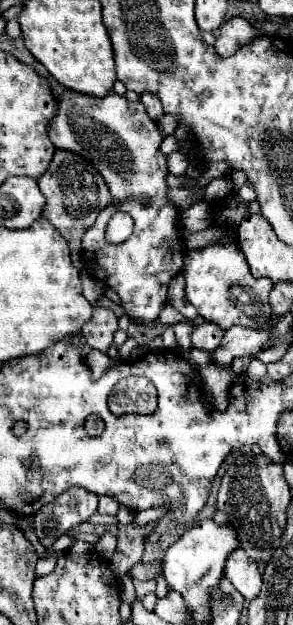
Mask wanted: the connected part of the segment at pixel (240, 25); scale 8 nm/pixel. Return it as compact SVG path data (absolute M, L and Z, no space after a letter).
M234 17L234 19L228 19L220 25L218 29L218 37L216 37L216 43L214 43L214 49L220 57L228 57L232 55L238 47L250 43L256 35L260 35L246 19L242 17Z

